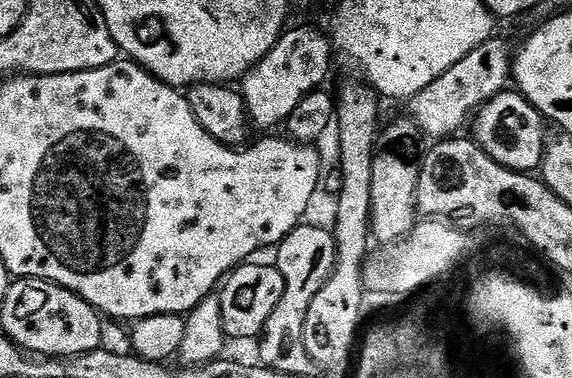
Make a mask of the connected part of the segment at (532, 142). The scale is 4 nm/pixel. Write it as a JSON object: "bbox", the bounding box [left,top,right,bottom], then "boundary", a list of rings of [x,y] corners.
{"bbox":[473,90,549,173],"boundary":[[[508,90],[493,98],[478,112],[474,121],[473,139],[498,164],[514,172],[534,173],[543,163],[543,149],[549,139],[543,116],[518,91]]]}

